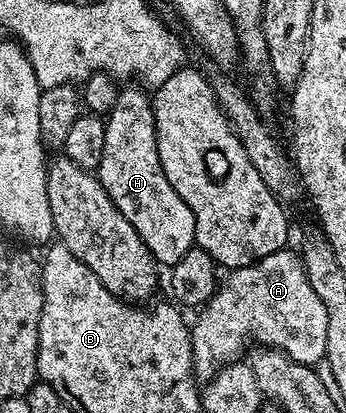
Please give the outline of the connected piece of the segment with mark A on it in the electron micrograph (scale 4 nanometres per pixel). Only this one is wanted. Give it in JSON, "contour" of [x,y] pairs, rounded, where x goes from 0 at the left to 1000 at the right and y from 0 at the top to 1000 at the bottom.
{"contour":[[[827,598],[795,608],[783,617],[772,617],[760,627],[749,627],[734,642],[717,642],[699,651],[676,651],[659,663],[662,673],[636,683],[633,697],[616,709],[616,722],[592,731],[587,746],[566,760],[569,780],[555,780],[552,804],[558,809],[558,910],[569,918],[601,918],[624,908],[630,893],[682,877],[685,864],[697,852],[711,852],[708,833],[717,831],[720,816],[734,816],[743,831],[780,845],[812,845],[847,874],[861,874],[867,884],[913,886],[922,874],[936,867],[939,843],[945,840],[945,743],[934,743],[934,731],[925,729],[922,714],[910,714],[910,705],[899,697],[893,668],[882,654],[882,642],[873,637],[867,620],[855,610],[844,613],[844,600]]]}

